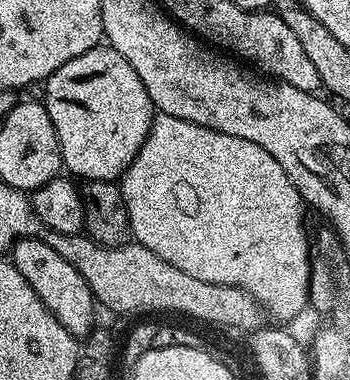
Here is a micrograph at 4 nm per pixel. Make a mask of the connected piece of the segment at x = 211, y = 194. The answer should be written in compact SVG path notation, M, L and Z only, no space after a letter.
M159 114L152 119L151 129L137 158L133 158L133 162L123 173L121 187L134 243L153 250L153 254L157 254L157 258L165 258L169 266L177 266L177 270L185 270L185 274L193 274L193 278L201 278L201 282L213 282L245 290L259 303L260 309L266 315L268 312L275 319L272 321L275 322L287 322L283 320L291 320L294 316L301 315L303 307L308 307L311 295L311 261L309 259L309 232L307 236L307 228L303 225L305 202L293 186L293 182L289 182L289 174L281 170L277 158L273 158L273 154L268 154L266 150L261 150L257 142L245 142L245 138L233 138L229 134L214 132L205 126L185 122L181 118Z

